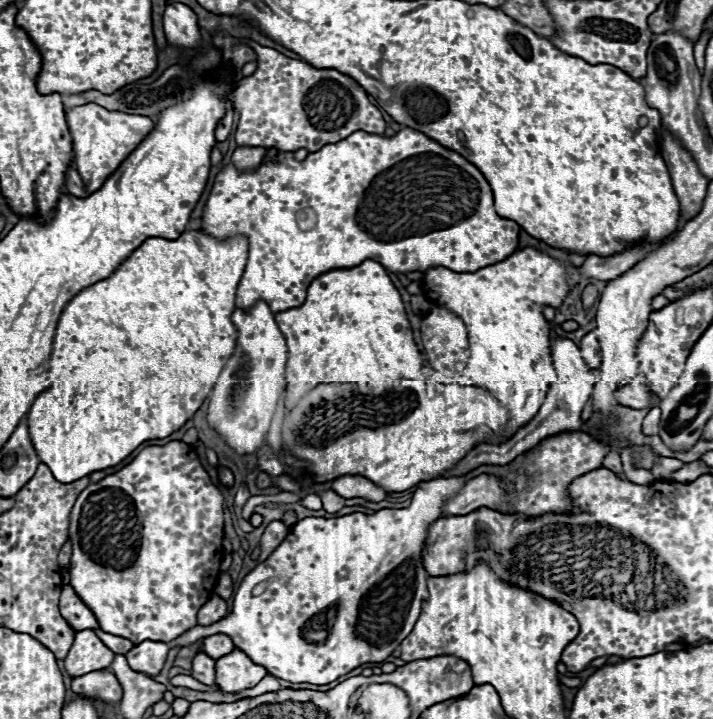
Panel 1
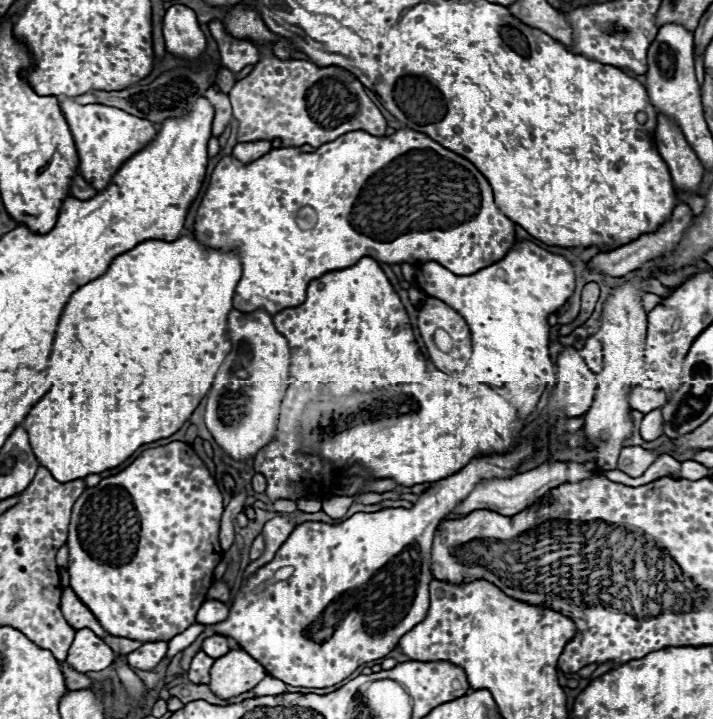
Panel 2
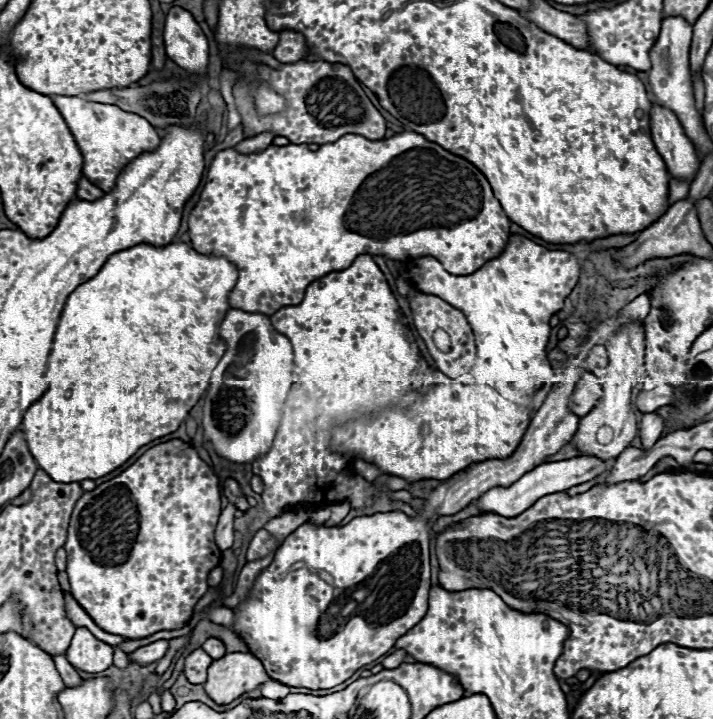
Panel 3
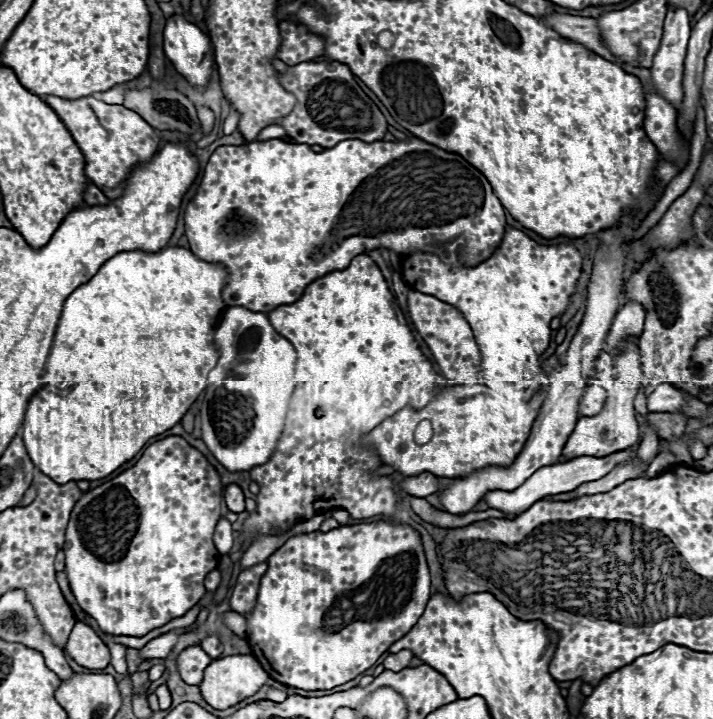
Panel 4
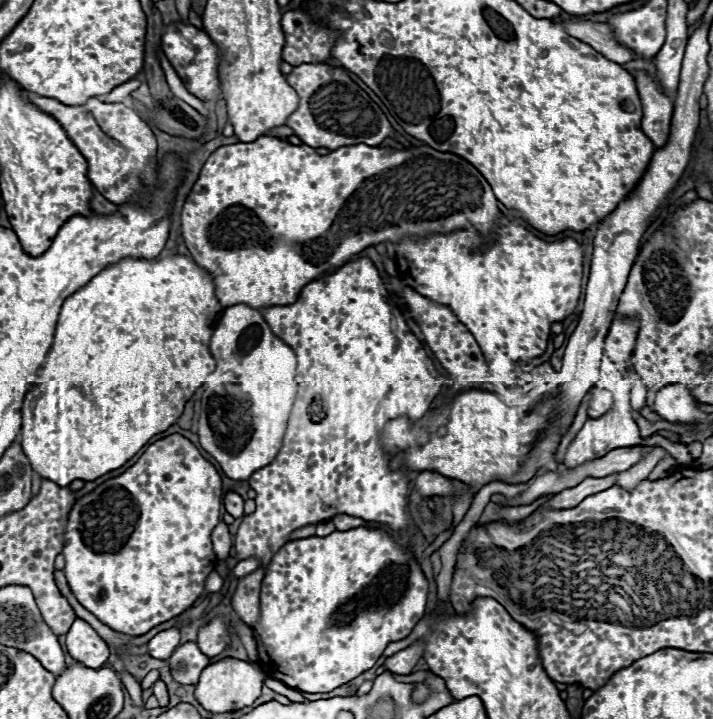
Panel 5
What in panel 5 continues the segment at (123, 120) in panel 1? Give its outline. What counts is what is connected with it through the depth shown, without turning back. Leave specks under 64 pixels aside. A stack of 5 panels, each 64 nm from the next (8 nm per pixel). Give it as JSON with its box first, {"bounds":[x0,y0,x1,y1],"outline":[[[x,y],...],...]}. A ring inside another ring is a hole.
{"bounds":[24,92,156,204],"outline":[[[24,92],[24,94],[32,100],[32,104],[52,114],[62,124],[68,138],[78,146],[78,150],[88,162],[90,182],[110,202],[114,204],[126,202],[136,194],[136,190],[140,190],[144,180],[148,186],[154,184],[156,136],[152,134],[150,126],[132,108],[124,104],[106,104],[96,98],[90,98],[86,104],[80,104],[80,106],[66,106],[54,98],[44,98],[32,92]],[[118,182],[122,182],[124,188],[112,188]]]}

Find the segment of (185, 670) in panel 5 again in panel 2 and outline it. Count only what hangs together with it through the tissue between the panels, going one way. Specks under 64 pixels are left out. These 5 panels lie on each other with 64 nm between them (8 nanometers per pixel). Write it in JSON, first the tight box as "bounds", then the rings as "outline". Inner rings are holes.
{"bounds":[188,650,214,684],"outline":[[[200,650],[200,652],[192,658],[192,662],[190,662],[188,678],[190,678],[194,684],[208,684],[212,664],[214,664],[214,658],[206,656],[206,654]]]}

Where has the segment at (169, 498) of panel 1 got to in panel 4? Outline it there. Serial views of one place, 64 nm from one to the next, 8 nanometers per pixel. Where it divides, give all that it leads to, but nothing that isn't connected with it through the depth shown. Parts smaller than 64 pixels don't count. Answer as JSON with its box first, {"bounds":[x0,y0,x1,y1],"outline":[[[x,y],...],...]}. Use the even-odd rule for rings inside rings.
{"bounds":[64,436,222,636],"outline":[[[168,436],[168,438],[148,446],[144,450],[142,458],[132,468],[128,468],[120,476],[112,478],[110,482],[104,482],[98,488],[84,492],[84,496],[76,502],[76,506],[72,510],[68,530],[66,530],[66,544],[64,544],[66,574],[68,574],[68,580],[70,580],[72,594],[74,594],[76,602],[80,604],[80,608],[86,614],[90,614],[104,632],[114,634],[114,636],[146,636],[148,632],[168,624],[170,620],[184,616],[206,594],[204,578],[206,578],[208,572],[212,572],[218,566],[218,560],[220,560],[220,554],[218,554],[218,550],[212,542],[216,522],[222,516],[220,514],[220,502],[222,502],[222,484],[220,484],[220,476],[218,476],[216,468],[210,466],[208,460],[180,436]]]}

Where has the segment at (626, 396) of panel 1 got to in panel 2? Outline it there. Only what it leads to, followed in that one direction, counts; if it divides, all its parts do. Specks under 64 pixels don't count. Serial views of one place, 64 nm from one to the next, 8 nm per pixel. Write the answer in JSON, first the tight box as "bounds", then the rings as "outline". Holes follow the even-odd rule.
{"bounds":[628,384,666,414],"outline":[[[636,384],[636,388],[628,390],[628,404],[632,410],[640,410],[644,414],[648,414],[654,408],[660,408],[666,402],[666,394],[662,390],[650,390],[644,388],[640,384]]]}

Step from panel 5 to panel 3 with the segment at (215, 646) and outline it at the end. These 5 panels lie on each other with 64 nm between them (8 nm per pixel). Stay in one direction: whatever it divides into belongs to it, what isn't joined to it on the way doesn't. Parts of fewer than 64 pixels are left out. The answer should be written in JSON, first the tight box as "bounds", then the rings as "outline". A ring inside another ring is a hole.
{"bounds":[202,638,226,660],"outline":[[[208,638],[208,640],[202,644],[202,648],[204,648],[206,654],[210,654],[214,660],[218,660],[218,658],[222,658],[222,656],[226,654],[226,648],[224,648],[222,640],[216,640],[216,638]]]}

